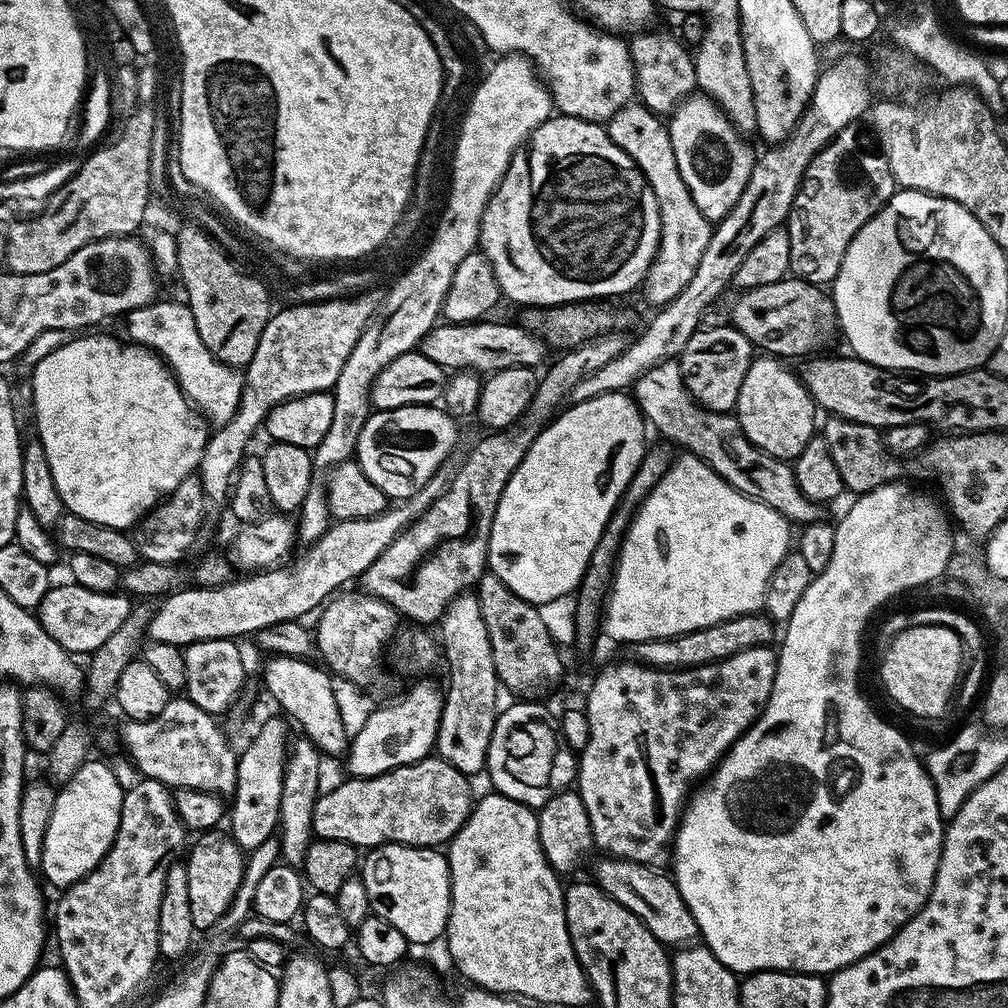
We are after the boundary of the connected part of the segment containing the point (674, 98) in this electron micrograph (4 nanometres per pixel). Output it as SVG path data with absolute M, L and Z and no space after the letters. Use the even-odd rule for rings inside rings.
M645 30L630 40L632 65L636 67L636 90L639 103L645 108L657 114L668 114L697 91L696 61L679 39L676 41L668 32L652 31Z

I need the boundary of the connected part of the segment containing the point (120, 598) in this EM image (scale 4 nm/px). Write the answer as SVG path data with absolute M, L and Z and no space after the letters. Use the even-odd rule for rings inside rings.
M57 583L49 588L46 597L36 609L37 619L44 630L66 651L85 656L102 646L118 627L129 617L134 604L131 597L122 592L104 593L92 591L80 584Z

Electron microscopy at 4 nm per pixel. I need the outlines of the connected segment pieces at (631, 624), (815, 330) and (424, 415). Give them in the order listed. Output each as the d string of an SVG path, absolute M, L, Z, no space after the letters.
M677 455L624 529L602 609L602 632L631 646L760 612L774 570L790 550L788 528L783 516L734 490L706 462Z
M785 278L785 279L779 280L778 282L770 282L766 286L758 286L757 288L745 288L743 290L737 291L735 294L737 296L733 298L732 305L730 305L728 308L728 316L729 317L727 316L727 319L730 321L732 327L737 328L737 330L739 330L742 334L746 334L746 338L748 339L748 341L750 341L750 343L752 343L753 349L759 350L761 353L767 354L769 356L775 356L777 358L789 358L788 356L804 356L804 355L805 355L804 357L807 357L809 354L812 354L812 353L807 354L807 352L812 352L815 350L815 348L822 347L823 344L826 343L827 340L831 338L832 335L834 335L834 334L837 335L838 321L836 319L836 304L832 300L831 295L829 295L829 293L827 291L825 291L825 289L823 287L821 287L821 285L811 284L810 282L806 282L805 280L798 280L795 278Z
M411 404L373 411L362 426L362 434L358 434L354 459L362 466L366 478L370 478L370 482L374 482L374 486L378 486L378 490L382 490L382 494L386 494L389 501L406 502L418 490L422 490L426 482L430 482L430 478L439 468L449 463L448 455L456 448L455 423L457 421L443 407L432 404Z

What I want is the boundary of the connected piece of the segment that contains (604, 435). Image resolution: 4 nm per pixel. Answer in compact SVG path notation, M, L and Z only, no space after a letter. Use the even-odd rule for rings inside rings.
M607 392L598 398L590 398L581 404L572 404L565 407L551 423L541 428L540 433L536 435L536 441L530 446L526 458L522 458L518 470L514 470L510 482L506 482L506 490L502 490L502 498L498 502L498 510L494 514L494 522L490 526L488 568L518 598L525 599L526 602L539 606L556 598L562 598L563 595L573 595L579 589L580 584L584 581L590 558L594 554L594 546L598 546L598 542L604 533L604 528L607 526L609 518L612 517L612 512L616 505L619 504L620 499L624 497L624 491L630 482L630 478L634 478L634 470L638 470L638 466L642 462L646 451L644 428L646 429L646 421L640 412L639 404L636 403L631 395L624 392Z

